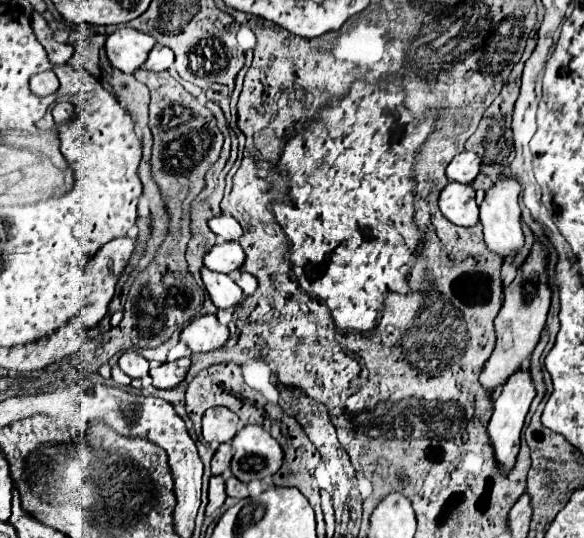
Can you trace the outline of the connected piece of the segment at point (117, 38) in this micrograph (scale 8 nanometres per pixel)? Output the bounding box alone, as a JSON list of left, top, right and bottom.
[105,26,155,74]

